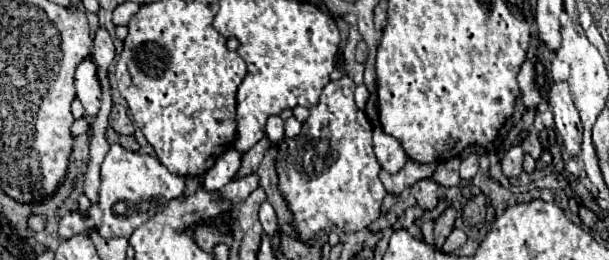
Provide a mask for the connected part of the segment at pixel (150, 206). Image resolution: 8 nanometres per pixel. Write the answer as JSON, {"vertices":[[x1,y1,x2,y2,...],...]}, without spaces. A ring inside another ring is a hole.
{"vertices":[[112,144,102,162,102,186,98,202,94,202,86,214,80,210,68,210,60,220,58,236,68,240,76,234,90,234,96,230,102,238,130,238,136,228,164,210,166,202,178,198,182,192,184,178,172,176,154,156,130,152,120,144]]}

